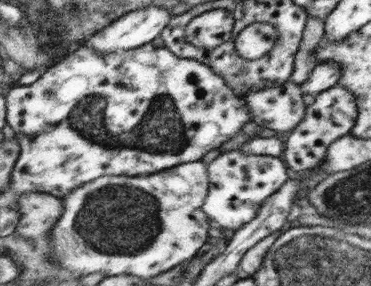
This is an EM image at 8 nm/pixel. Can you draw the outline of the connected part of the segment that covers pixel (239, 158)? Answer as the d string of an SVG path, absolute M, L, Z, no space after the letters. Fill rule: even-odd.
M230 150L220 153L212 162L205 165L207 171L207 194L201 210L209 217L211 225L224 228L225 232L237 230L245 225L259 211L258 207L283 187L288 173L278 156L242 153Z

